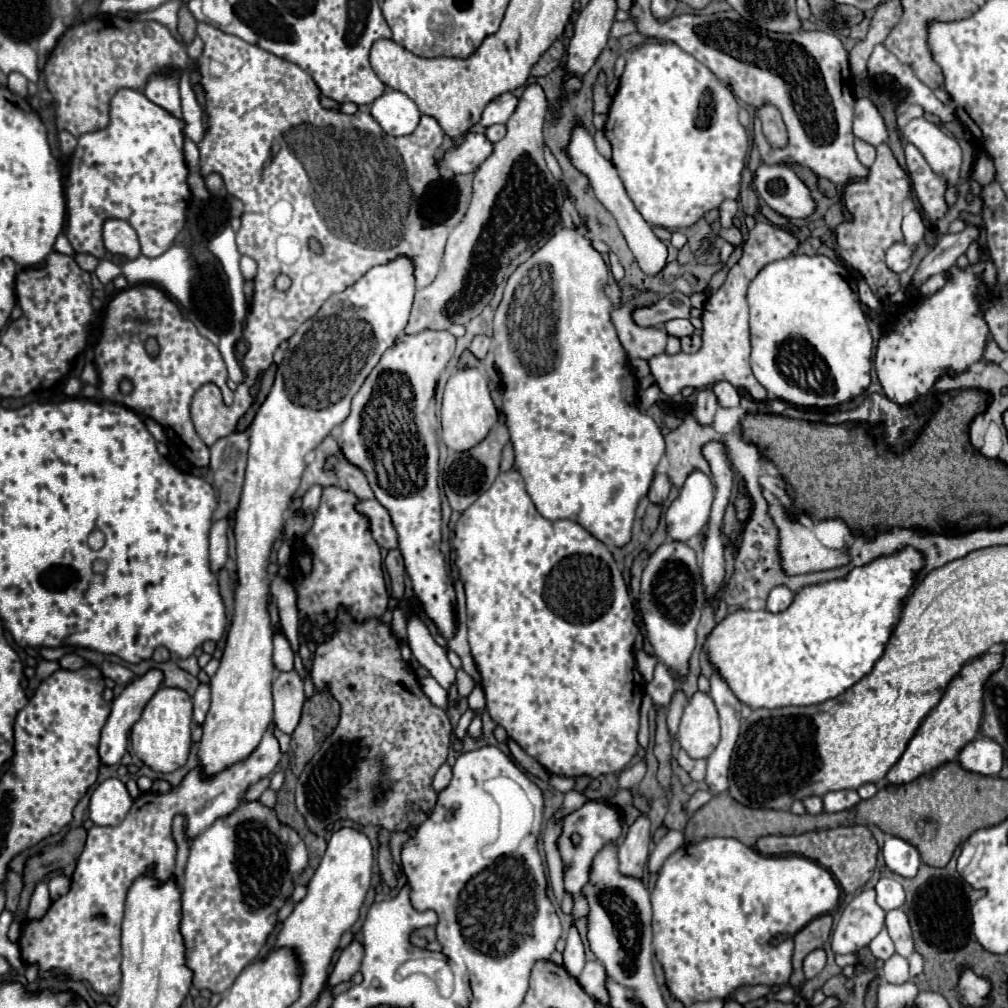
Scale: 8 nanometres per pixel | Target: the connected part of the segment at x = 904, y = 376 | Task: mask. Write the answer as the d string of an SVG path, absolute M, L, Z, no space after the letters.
M979 260L977 264L969 264L967 268L953 266L947 270L947 282L941 290L937 290L929 300L921 300L915 308L901 314L901 318L889 328L887 334L881 336L877 346L877 358L875 368L881 382L883 392L897 404L907 404L915 400L919 394L925 394L935 384L935 376L941 376L943 372L955 374L969 368L969 364L975 364L981 360L985 350L985 340L989 334L989 326L981 312L981 300L979 300L979 286L985 284L993 294L999 292L997 284L997 268L991 260Z

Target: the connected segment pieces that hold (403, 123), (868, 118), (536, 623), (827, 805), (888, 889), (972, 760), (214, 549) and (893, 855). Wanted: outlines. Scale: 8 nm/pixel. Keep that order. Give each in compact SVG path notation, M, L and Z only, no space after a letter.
M387 88L371 104L371 116L389 136L407 136L417 128L421 112L407 94Z
M859 98L855 104L855 122L853 134L873 146L887 142L887 128L877 110L877 106L869 98Z
M517 470L501 472L493 486L471 504L461 518L455 524L451 546L457 554L455 566L459 570L463 590L467 596L467 626L469 626L469 646L471 654L475 658L475 664L481 674L481 686L485 690L487 700L487 712L491 718L503 726L529 756L533 756L543 768L547 768L551 774L557 776L603 776L621 772L631 758L635 756L639 744L637 744L637 730L639 730L639 704L645 692L645 682L639 674L637 680L637 666L633 656L633 642L637 636L637 626L633 622L633 604L629 598L629 590L623 582L621 570L611 556L611 552L605 548L603 542L599 542L595 536L591 536L587 530L583 530L577 522L571 520L547 520L543 518L535 504L531 502L525 482L519 476Z
M839 790L839 792L827 792L823 796L823 810L825 812L841 812L847 808L853 808L859 804L861 798L855 790Z
M881 878L877 882L877 886L875 886L875 892L877 892L877 904L885 912L893 910L893 908L899 908L905 902L905 890L903 890L903 886L897 880Z
M977 738L961 750L959 762L969 772L997 776L1003 768L1003 748L995 740Z
M221 518L211 526L209 560L211 560L213 572L219 572L227 562L227 528L229 528L227 518Z
M887 836L883 846L883 858L885 858L885 866L891 872L905 878L913 878L921 864L917 848L897 836Z

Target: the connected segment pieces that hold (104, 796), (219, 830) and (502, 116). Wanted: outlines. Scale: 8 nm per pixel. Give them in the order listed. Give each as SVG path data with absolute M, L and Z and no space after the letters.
M107 778L91 794L89 818L95 826L117 826L127 816L131 804L133 798L125 784L119 778Z
M251 800L251 802L243 802L233 814L229 816L221 816L217 818L203 834L199 834L191 846L189 846L189 860L185 866L185 874L183 874L183 890L181 890L181 924L179 924L179 932L183 936L183 944L185 944L185 964L187 968L191 968L193 972L193 986L197 990L209 990L213 994L223 994L227 988L231 988L231 984L235 982L235 978L241 974L241 970L253 962L259 954L259 950L263 948L263 944L267 942L269 934L273 932L275 924L277 924L277 912L279 908L285 904L285 900L291 896L293 888L295 888L295 880L299 878L299 874L305 870L307 866L307 850L305 850L305 842L301 840L301 836L279 822L277 814L273 808L267 808L265 804L261 804L259 800Z
M505 92L487 104L479 124L485 128L493 126L493 124L505 124L511 118L511 114L515 112L515 108L517 108L517 98L511 92Z

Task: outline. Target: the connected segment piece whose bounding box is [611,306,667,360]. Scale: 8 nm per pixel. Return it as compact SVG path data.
M621 306L611 310L611 322L621 336L621 344L629 356L629 360L649 360L661 352L665 352L667 334L659 328L643 328L633 322L631 314L621 314Z

